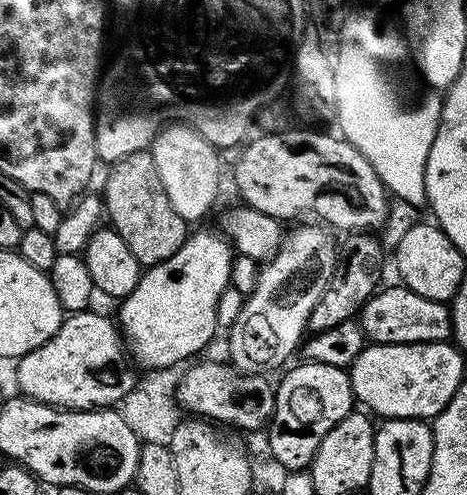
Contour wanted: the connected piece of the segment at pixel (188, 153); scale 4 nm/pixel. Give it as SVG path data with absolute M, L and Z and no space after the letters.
M173 124L162 132L160 129L154 135L151 151L155 158L155 167L159 170L159 179L163 181L163 190L167 190L167 198L171 198L175 214L179 214L186 222L193 222L203 219L217 200L217 191L221 188L222 153L214 148L211 142L207 142L207 138L200 136L196 128L185 124Z

